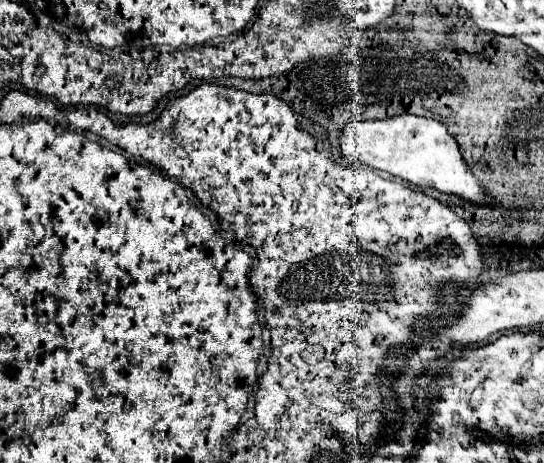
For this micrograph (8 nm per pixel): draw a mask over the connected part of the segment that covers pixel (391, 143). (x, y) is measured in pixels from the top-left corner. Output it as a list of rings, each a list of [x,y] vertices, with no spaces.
[[[401,114],[393,118],[383,118],[383,120],[371,120],[371,122],[353,120],[341,130],[339,150],[343,158],[349,162],[359,162],[359,164],[389,172],[415,186],[421,186],[421,188],[429,186],[445,194],[457,194],[471,202],[477,202],[477,200],[491,202],[483,186],[465,166],[465,160],[461,156],[461,150],[455,138],[437,120],[411,116],[411,114]]]

